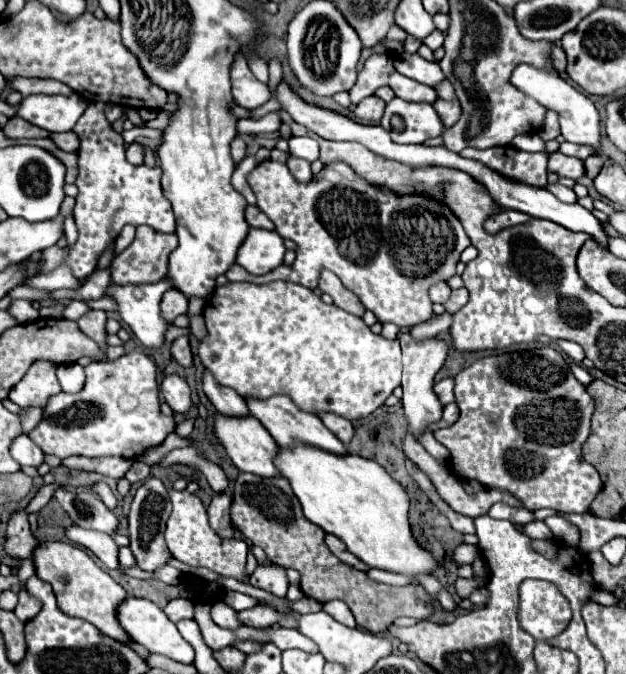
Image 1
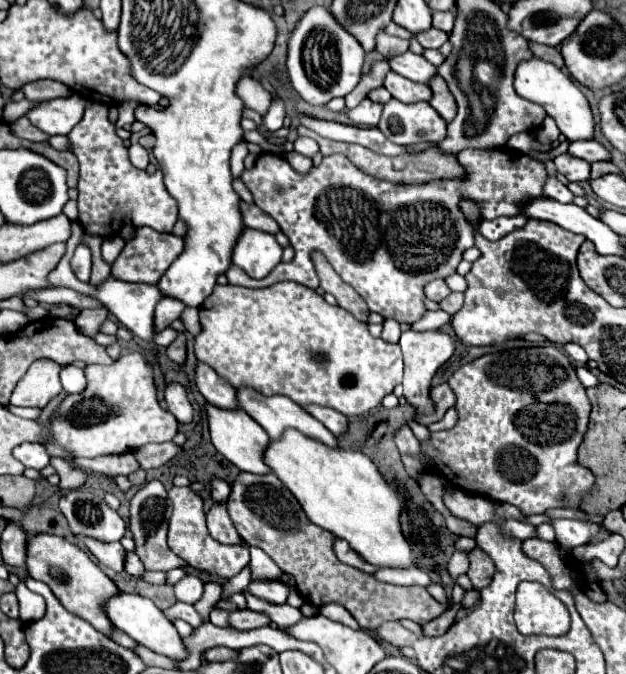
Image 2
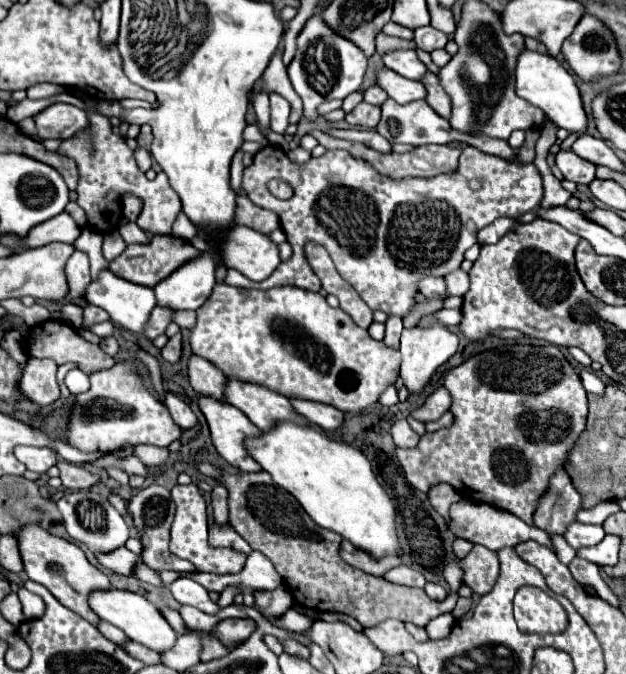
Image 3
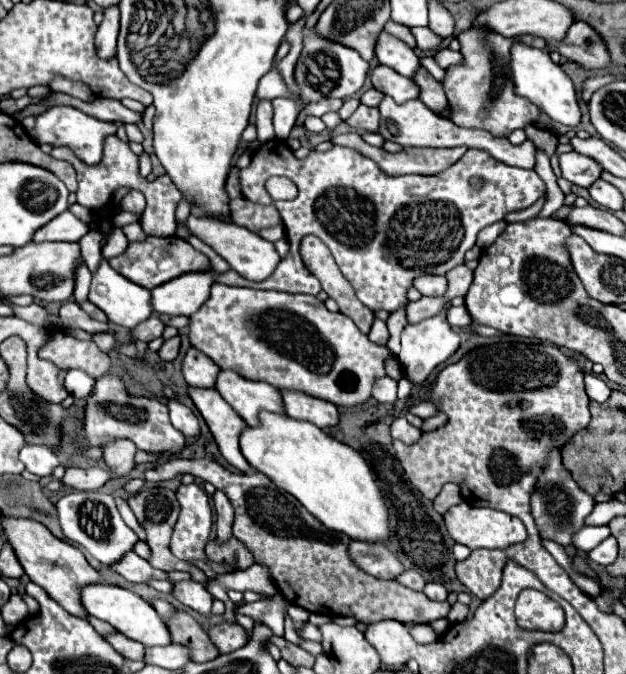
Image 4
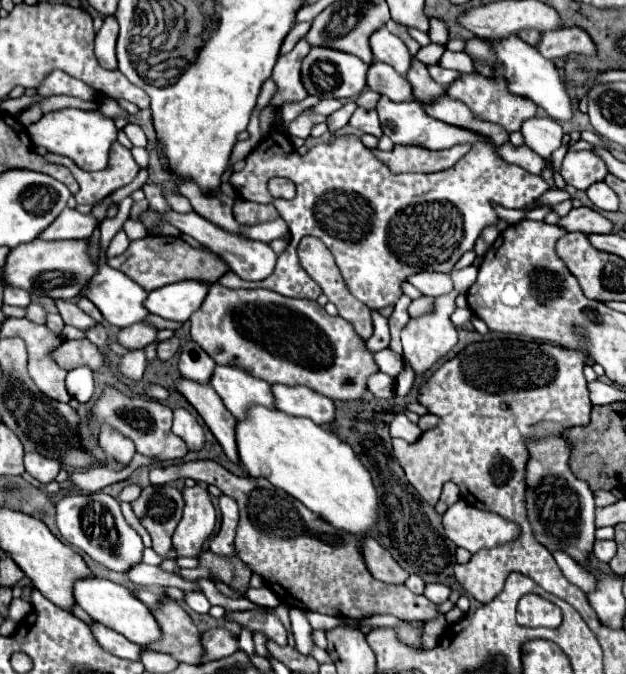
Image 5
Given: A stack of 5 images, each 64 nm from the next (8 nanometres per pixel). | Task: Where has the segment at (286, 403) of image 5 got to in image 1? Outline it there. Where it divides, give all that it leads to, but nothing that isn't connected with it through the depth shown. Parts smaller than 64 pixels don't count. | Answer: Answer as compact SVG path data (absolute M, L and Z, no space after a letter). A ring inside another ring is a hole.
M320 412L318 418L324 422L324 426L334 432L344 444L352 440L352 434L354 434L354 428L352 428L352 422L342 418L342 416L336 416L336 414L328 414L328 412Z

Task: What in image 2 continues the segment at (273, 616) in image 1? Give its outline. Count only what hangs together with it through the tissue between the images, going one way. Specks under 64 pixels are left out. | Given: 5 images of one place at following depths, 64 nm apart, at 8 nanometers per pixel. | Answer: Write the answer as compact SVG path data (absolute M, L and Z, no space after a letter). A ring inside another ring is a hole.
M236 610L236 612L230 612L228 616L228 626L232 630L254 630L268 624L270 624L268 616L252 610Z

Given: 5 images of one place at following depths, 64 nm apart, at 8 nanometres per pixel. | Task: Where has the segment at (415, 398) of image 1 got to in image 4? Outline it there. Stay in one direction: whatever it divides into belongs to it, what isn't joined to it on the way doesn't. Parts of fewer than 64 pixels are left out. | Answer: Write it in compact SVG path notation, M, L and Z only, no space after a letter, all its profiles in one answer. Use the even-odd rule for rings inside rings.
M450 302L444 304L444 308L432 316L432 318L426 318L418 324L408 324L404 330L402 330L402 352L398 354L398 360L400 364L404 366L408 378L412 384L420 384L428 378L428 374L442 362L446 362L446 358L450 354L456 352L458 344L460 344L460 338L458 334L450 328L448 320L446 320L446 312L450 308Z

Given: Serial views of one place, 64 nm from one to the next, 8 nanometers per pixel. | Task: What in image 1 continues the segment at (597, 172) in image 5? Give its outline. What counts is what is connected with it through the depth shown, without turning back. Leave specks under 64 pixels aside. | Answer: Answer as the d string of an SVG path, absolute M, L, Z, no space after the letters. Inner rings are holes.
M562 152L550 154L550 158L548 158L548 170L550 172L556 172L558 176L572 178L572 180L578 180L578 178L582 178L586 174L582 160L572 158L572 156L566 156Z

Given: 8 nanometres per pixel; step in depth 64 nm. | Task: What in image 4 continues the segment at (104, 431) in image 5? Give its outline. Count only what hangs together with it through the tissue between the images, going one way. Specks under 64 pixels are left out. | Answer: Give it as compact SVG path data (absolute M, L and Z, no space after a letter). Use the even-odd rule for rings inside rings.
M110 440L102 448L104 462L116 476L126 476L134 468L136 446L130 440Z

